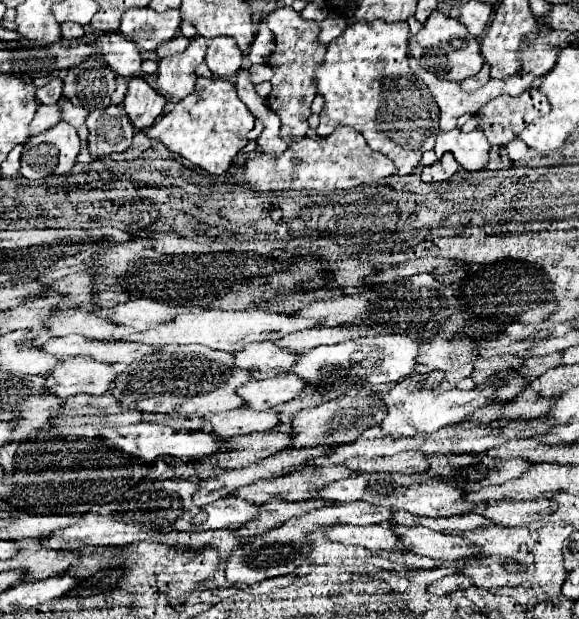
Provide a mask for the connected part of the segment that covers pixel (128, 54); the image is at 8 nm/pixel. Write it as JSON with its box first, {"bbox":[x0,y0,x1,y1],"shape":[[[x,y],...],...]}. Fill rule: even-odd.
{"bbox":[96,33,142,77],"shape":[[[118,33],[102,35],[100,39],[96,39],[96,51],[118,77],[140,75],[140,63],[142,63],[140,49],[128,39],[122,39],[122,35]]]}

